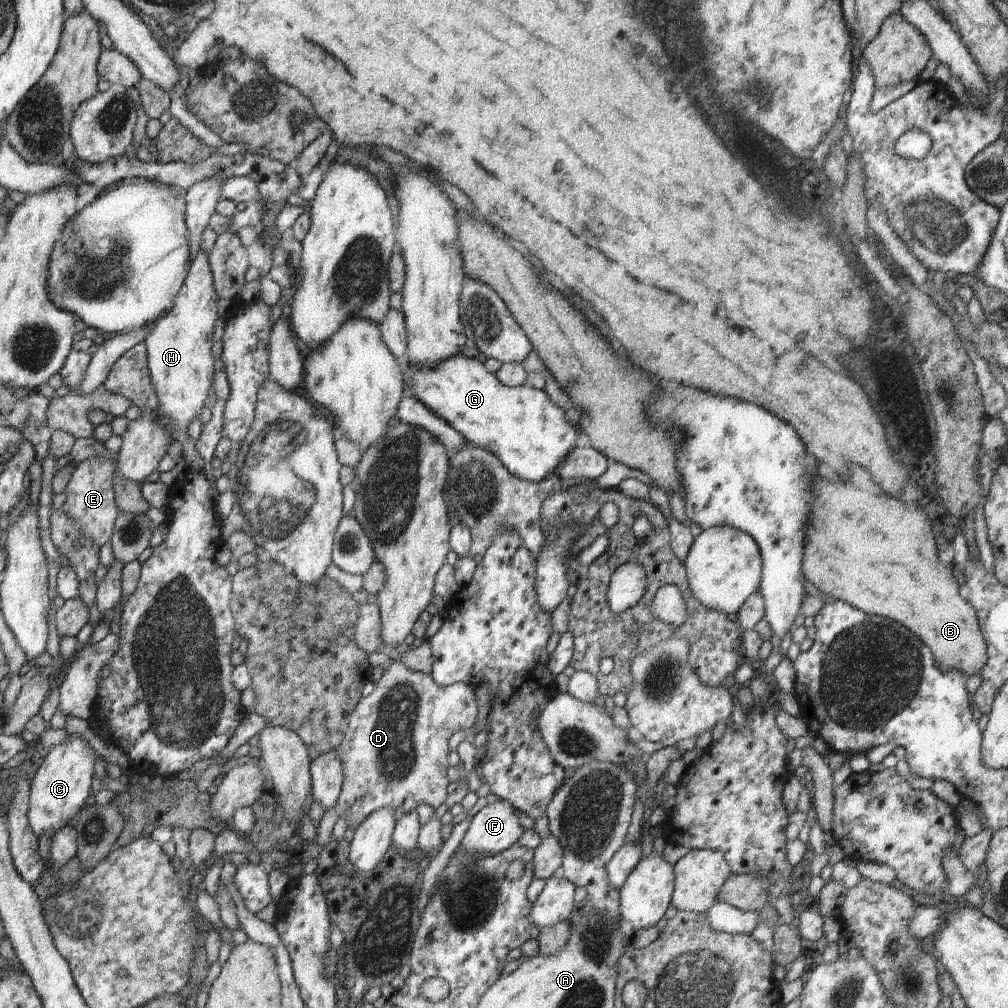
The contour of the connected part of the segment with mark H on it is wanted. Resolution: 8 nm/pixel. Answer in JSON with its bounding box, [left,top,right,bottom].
[145,250,219,429]

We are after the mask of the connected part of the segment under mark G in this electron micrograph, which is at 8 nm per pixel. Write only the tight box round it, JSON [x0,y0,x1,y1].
[400,352,578,481]

